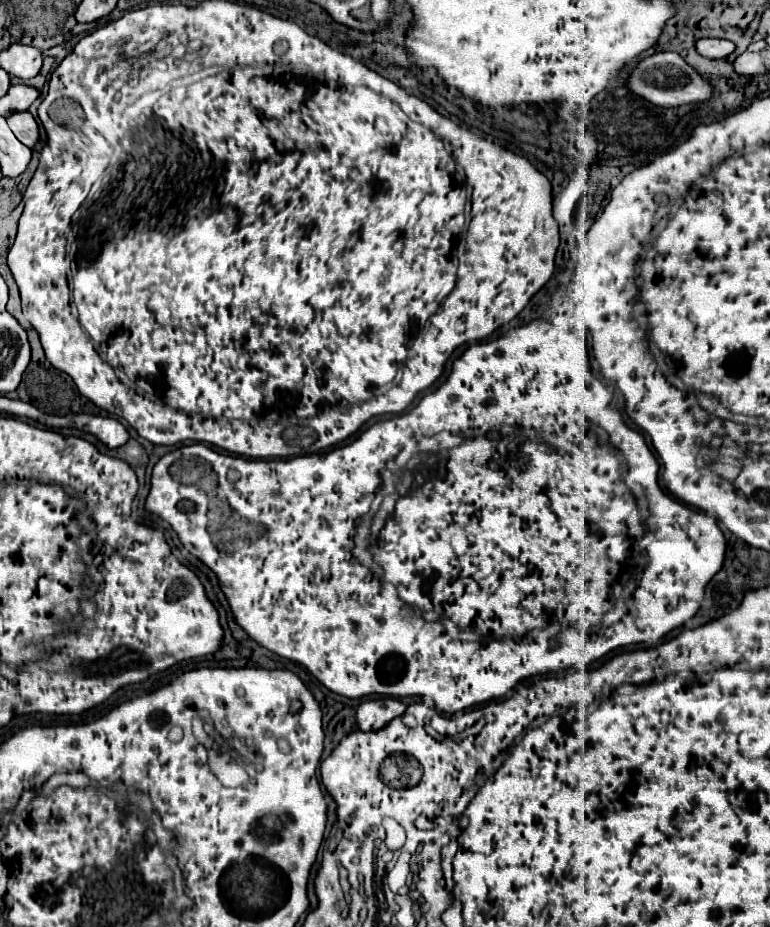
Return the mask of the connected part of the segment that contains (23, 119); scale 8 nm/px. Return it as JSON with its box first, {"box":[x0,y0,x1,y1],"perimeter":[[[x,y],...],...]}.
{"box":[6,111,38,149],"perimeter":[[[28,111],[14,113],[6,121],[8,121],[8,127],[12,129],[12,133],[18,137],[18,141],[22,141],[30,149],[36,145],[36,141],[38,141],[38,123]]]}

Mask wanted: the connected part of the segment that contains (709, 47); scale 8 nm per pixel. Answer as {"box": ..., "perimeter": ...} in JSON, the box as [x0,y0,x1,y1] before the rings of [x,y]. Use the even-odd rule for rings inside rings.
{"box":[696,39,734,59],"perimeter":[[[698,39],[696,49],[704,57],[720,59],[720,57],[728,57],[734,51],[734,43],[732,41],[720,41],[720,39]]]}

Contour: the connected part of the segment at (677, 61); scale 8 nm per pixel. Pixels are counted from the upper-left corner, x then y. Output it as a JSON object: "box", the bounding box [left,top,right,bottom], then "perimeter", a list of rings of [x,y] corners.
{"box":[628,53,714,107],"perimeter":[[[656,53],[640,61],[630,77],[628,87],[658,107],[680,107],[688,103],[704,103],[714,97],[714,87],[690,67],[678,53]]]}

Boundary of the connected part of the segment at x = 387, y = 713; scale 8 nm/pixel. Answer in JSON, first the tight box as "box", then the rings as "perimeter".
{"box":[356,697,406,731],"perimeter":[[[392,697],[382,699],[370,699],[358,705],[356,709],[356,725],[360,731],[380,731],[386,727],[392,719],[400,717],[404,713],[406,705]]]}

